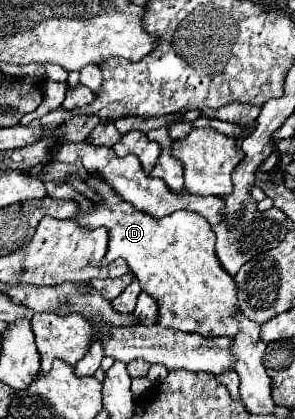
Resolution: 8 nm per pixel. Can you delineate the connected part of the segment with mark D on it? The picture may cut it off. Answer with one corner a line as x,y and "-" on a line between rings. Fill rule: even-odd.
47,162
41,170
41,182
67,182
67,176
79,176
99,192
101,202
91,202
93,208
83,212
77,208
75,222
85,230
105,226
109,230
109,246
103,264
111,264
123,258
129,270
137,276
141,290
151,294
159,304
159,324
163,328
175,328
181,332
195,332
201,336
235,336
237,320
233,312
237,308
235,280
223,270
215,256
215,234
211,224
191,212
177,210
165,218
153,218
151,214
135,210
131,204
121,200
109,184
103,184
99,176
77,170
73,164
51,164

